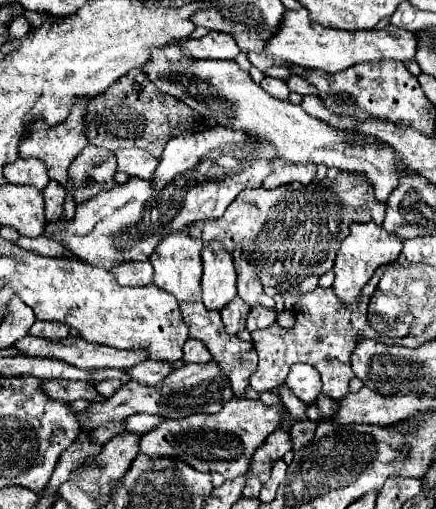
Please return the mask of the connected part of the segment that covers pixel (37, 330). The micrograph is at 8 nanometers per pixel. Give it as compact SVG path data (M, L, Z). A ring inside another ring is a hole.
M36 320L34 326L30 328L32 336L46 338L46 340L64 340L68 336L70 328L60 322L48 322L48 320Z

